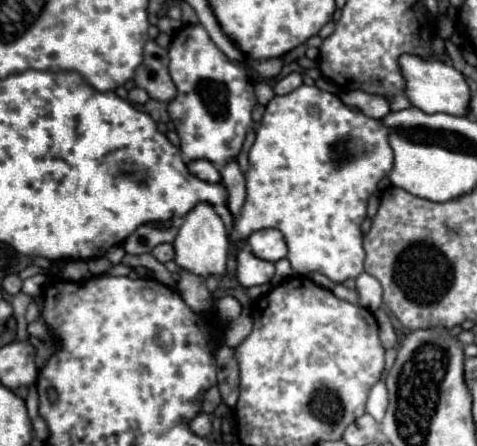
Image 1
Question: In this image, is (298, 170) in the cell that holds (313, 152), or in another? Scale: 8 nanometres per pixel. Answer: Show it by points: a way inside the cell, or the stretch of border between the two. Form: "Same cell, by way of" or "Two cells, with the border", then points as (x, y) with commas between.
Same cell, by way of (297, 169)

